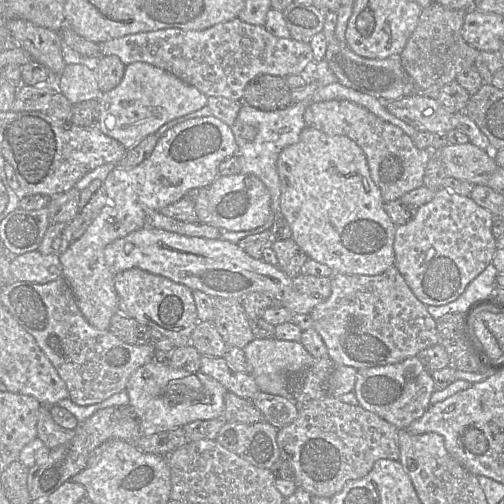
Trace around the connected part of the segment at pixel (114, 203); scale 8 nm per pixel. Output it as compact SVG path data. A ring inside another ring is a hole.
M214 116L197 117L186 120L170 128L158 140L151 155L140 164L122 168L116 167L103 181L106 192L106 204L92 219L85 232L59 255L62 276L69 284L76 303L90 325L99 330L109 330L110 320L118 311L118 294L114 286L114 275L104 259L105 247L134 230L146 226L148 215L181 199L192 188L209 187L218 177L218 166L226 158L236 155L238 145L229 125Z

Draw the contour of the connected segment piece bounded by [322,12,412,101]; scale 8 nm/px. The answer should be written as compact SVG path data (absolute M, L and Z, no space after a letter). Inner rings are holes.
M328 12L322 32L327 41L325 60L331 71L335 74L337 82L363 94L378 98L379 100L392 101L412 95L412 79L403 68L399 57L386 59L370 59L362 57L352 51L346 41L340 41L335 34L337 12Z

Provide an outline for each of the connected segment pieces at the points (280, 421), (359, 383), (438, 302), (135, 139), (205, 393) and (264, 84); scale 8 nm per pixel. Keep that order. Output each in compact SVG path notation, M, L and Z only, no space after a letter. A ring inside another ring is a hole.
M259 391L252 403L261 411L265 420L278 429L292 423L298 416L298 404L279 395Z
M413 356L395 364L358 369L353 391L359 401L358 405L374 412L398 429L406 429L429 408L435 388L432 374L425 369L418 357Z
M441 187L434 198L421 205L412 220L397 226L394 239L395 262L414 295L426 306L441 306L455 301L485 268L492 263L497 239L492 233L494 215L479 206L470 196L457 194L451 188Z
M135 62L126 66L120 84L102 93L98 100L98 127L128 150L147 136L155 134L167 122L205 107L208 96L166 70L148 63Z
M153 361L141 366L130 376L125 391L129 396L129 406L133 408L140 422L140 435L171 431L196 420L223 418L224 396L227 389L214 378L200 372L188 372Z
M259 75L246 85L243 103L262 111L284 110L293 104L291 91L285 77Z

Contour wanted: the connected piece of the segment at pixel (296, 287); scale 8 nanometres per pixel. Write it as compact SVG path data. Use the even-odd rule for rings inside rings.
M301 273L281 294L283 306L293 313L311 314L313 308L331 294L331 278Z

